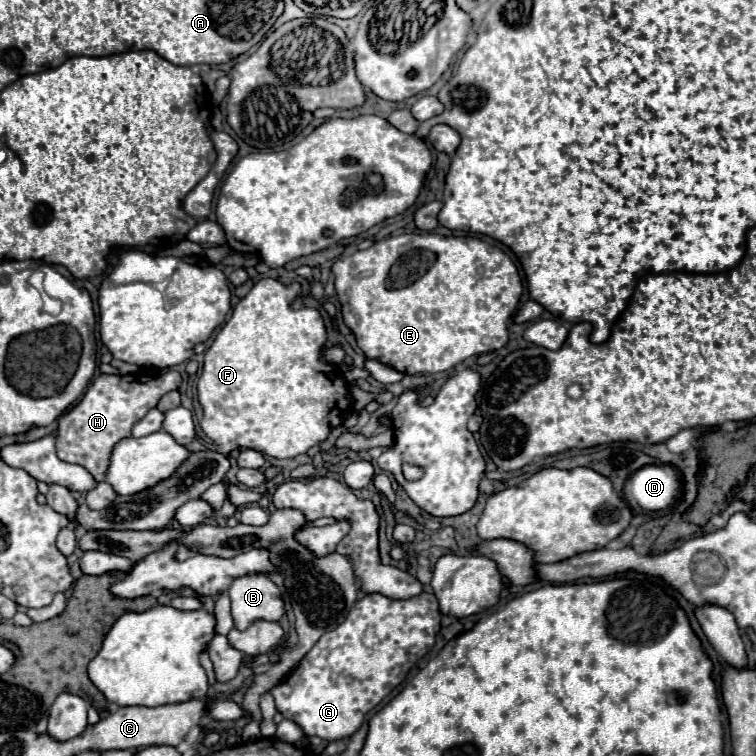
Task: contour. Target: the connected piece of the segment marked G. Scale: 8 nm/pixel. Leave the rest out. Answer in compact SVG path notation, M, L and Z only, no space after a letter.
M423 591L417 597L401 601L379 593L365 595L353 605L345 621L329 633L323 633L313 649L299 661L295 671L271 689L277 711L281 711L283 717L299 723L305 735L317 735L325 741L351 737L365 721L365 715L377 707L407 677L409 669L433 647L439 627L441 613L433 593Z

